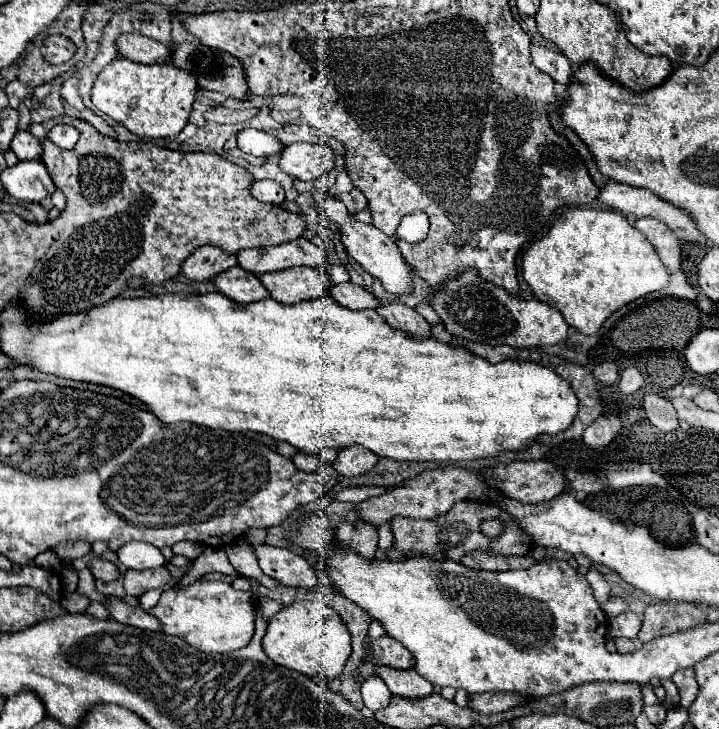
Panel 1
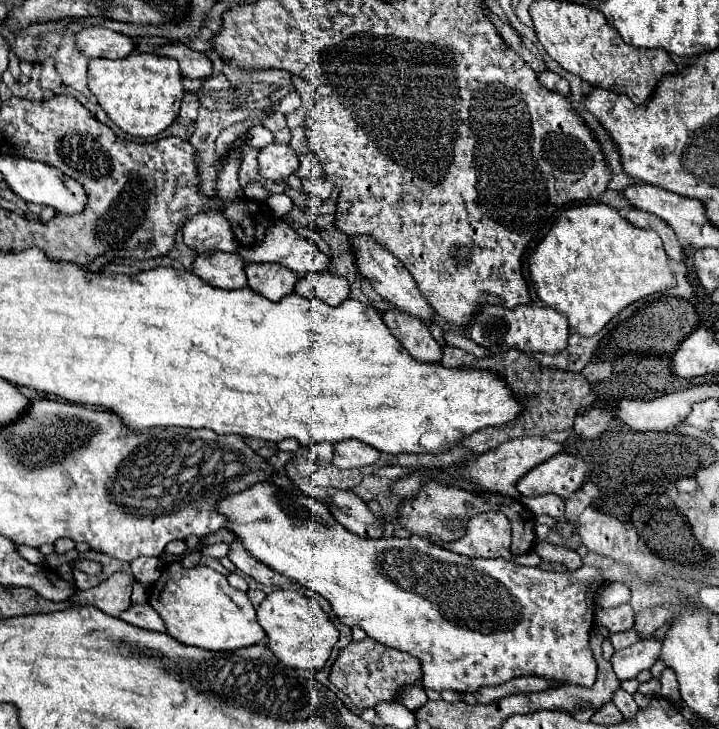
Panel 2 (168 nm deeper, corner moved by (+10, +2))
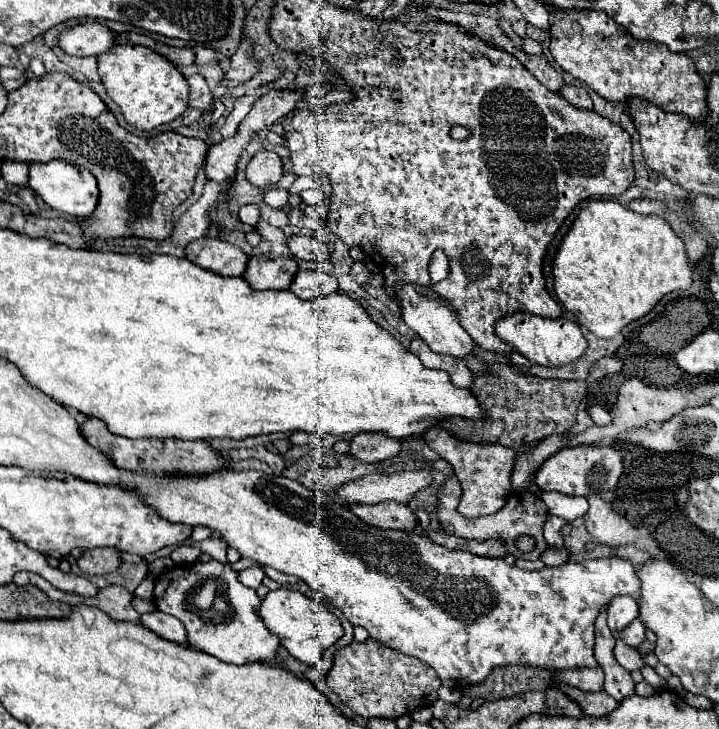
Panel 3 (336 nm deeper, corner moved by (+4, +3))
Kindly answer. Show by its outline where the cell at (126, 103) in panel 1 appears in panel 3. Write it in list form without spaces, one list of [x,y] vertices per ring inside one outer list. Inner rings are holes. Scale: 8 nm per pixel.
[[[118,44],[112,52],[98,56],[98,74],[108,96],[120,106],[128,124],[138,130],[152,130],[160,124],[172,122],[188,108],[188,82],[178,68],[156,54],[154,50],[138,44]]]

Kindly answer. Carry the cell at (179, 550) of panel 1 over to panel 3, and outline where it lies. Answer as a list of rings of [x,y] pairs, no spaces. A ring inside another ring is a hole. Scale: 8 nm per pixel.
[[[182,544],[182,546],[176,546],[170,556],[172,556],[172,560],[174,560],[176,564],[192,564],[192,562],[198,560],[200,550],[198,550],[196,546],[186,546],[186,544]]]

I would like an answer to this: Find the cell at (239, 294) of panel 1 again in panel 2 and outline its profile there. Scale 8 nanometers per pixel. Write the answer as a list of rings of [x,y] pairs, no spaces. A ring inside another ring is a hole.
[[[198,253],[192,261],[192,273],[220,289],[248,287],[244,261],[238,253]]]

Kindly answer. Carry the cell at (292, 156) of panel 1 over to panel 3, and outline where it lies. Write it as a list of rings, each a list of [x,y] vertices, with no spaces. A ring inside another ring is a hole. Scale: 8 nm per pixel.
[[[260,150],[246,168],[246,178],[258,188],[274,186],[282,178],[282,174],[282,158],[270,150]]]

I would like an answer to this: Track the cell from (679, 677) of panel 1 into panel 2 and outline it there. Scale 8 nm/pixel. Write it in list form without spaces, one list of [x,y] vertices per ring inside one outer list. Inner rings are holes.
[[[664,669],[660,675],[660,683],[662,683],[662,697],[680,705],[680,691],[678,691],[678,681],[672,669]]]

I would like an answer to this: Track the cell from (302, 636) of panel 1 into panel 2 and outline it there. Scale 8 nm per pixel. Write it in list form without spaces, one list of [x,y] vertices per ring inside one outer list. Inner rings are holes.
[[[276,589],[266,595],[258,607],[258,621],[268,635],[268,649],[288,667],[302,669],[322,669],[328,661],[334,643],[338,641],[338,629],[324,613],[322,607],[312,603],[298,591]]]

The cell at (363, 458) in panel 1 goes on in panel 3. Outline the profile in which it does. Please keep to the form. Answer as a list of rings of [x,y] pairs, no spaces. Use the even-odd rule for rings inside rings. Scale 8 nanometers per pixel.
[[[374,432],[356,434],[350,440],[350,454],[360,462],[382,462],[400,452],[400,442]]]

